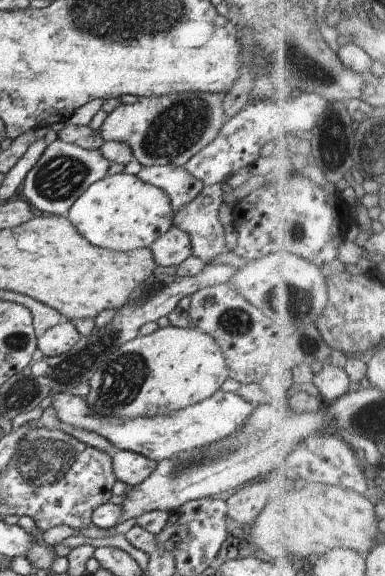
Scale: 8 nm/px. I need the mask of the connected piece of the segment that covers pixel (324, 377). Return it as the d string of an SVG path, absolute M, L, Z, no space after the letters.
M330 364L319 367L318 374L314 378L315 386L327 403L336 402L347 396L351 390L352 381L354 381L352 376L345 368Z

